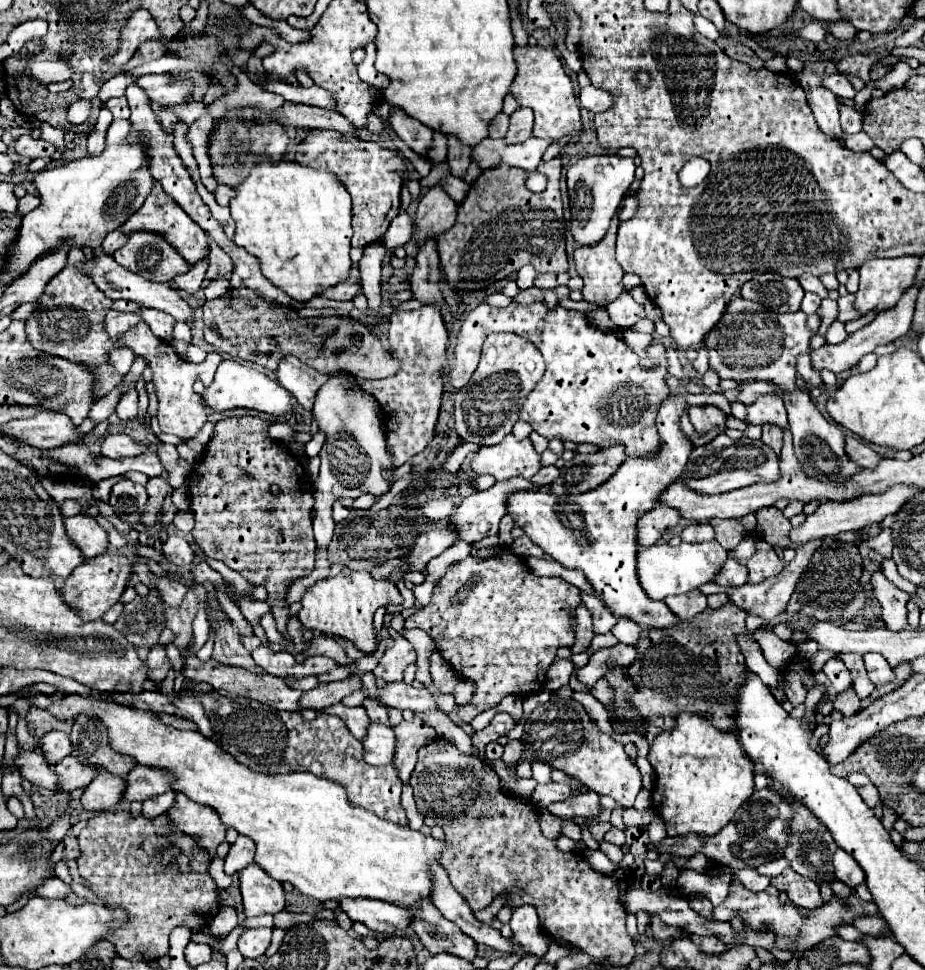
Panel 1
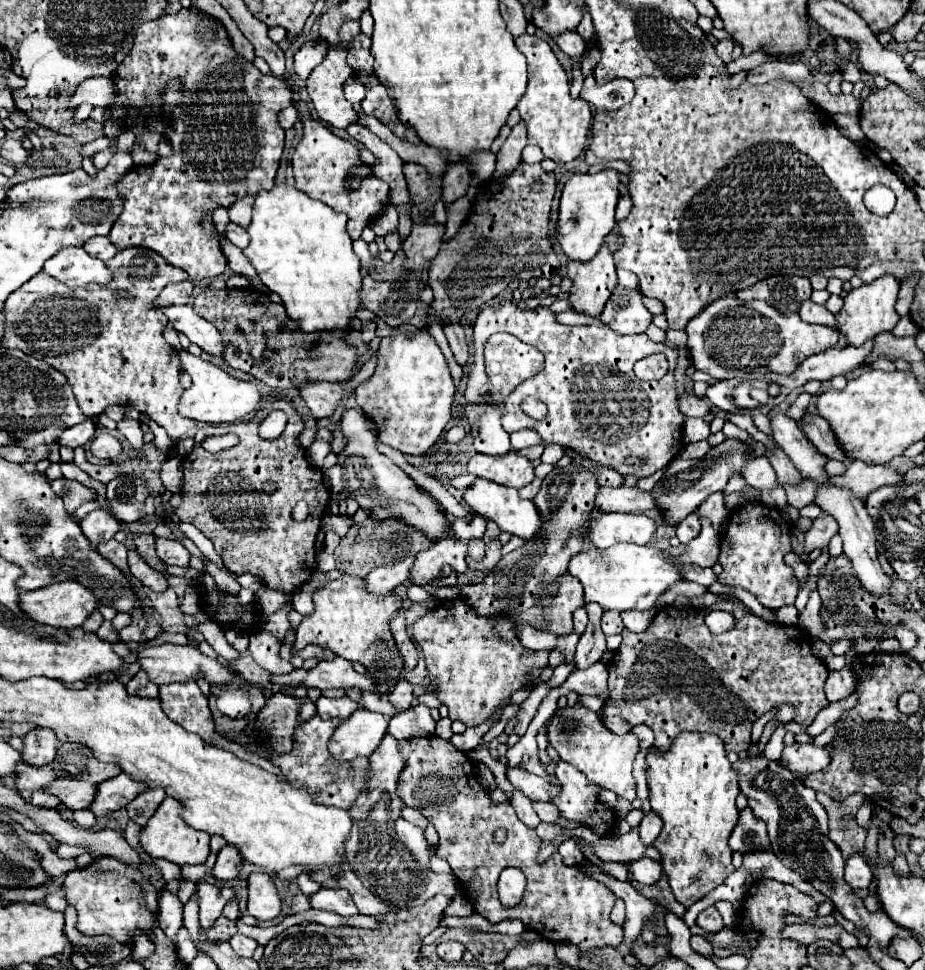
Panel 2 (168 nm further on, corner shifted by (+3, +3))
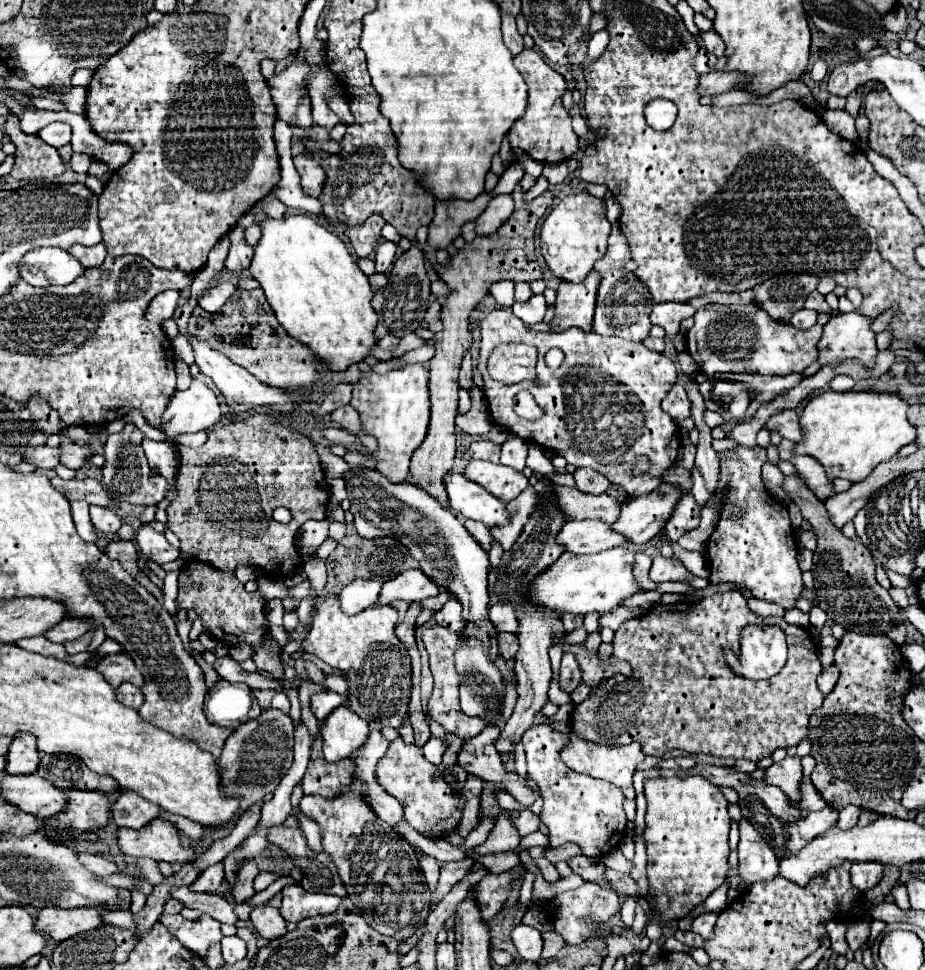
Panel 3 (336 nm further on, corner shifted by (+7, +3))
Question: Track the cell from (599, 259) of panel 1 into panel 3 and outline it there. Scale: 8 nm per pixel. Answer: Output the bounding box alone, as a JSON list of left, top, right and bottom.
[550,271,600,331]

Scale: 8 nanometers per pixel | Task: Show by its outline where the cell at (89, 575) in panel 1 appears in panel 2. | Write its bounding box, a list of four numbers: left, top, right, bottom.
[20,581,98,629]

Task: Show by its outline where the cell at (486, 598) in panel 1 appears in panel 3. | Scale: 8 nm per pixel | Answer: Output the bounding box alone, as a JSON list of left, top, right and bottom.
[422,625,484,739]

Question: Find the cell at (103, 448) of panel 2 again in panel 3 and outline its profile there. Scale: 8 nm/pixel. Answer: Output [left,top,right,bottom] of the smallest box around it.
[60,439,96,469]

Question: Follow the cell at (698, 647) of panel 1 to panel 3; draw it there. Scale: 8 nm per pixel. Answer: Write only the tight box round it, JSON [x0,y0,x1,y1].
[574,591,824,761]

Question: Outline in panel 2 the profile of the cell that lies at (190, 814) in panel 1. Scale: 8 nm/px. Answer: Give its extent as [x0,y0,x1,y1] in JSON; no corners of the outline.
[138,797,210,865]

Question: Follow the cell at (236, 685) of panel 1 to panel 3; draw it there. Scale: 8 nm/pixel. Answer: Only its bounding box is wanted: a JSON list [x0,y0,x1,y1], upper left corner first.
[96,653,144,687]

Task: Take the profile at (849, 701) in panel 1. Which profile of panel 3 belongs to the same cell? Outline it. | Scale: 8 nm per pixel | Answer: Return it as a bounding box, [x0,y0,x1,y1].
[818,665,840,695]

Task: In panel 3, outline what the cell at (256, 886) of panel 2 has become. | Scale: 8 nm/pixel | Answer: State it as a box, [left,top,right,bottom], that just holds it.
[250,905,286,939]

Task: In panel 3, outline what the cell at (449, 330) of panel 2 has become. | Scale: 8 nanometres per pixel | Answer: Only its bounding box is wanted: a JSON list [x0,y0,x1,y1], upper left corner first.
[460,351,472,389]

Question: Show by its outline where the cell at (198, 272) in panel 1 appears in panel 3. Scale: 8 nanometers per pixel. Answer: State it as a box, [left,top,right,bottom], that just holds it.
[146,291,180,323]

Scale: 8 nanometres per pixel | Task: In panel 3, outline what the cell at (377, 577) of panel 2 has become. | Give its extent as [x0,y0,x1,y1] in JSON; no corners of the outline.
[340,579,382,615]

